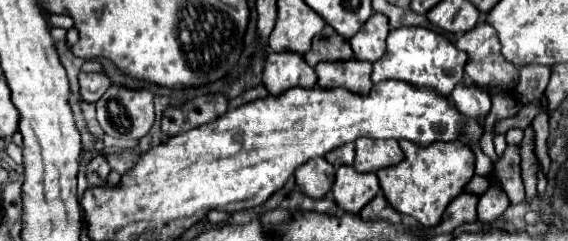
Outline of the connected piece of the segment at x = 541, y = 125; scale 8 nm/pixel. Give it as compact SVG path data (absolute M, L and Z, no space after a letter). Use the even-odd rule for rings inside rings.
M542 111L532 121L532 127L535 131L535 155L539 159L544 174L547 176L550 167L550 158L547 153L547 138L549 135L548 113Z

